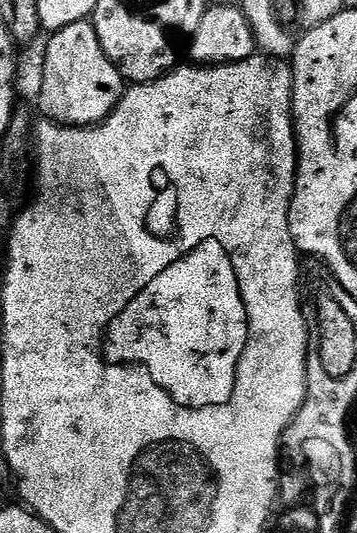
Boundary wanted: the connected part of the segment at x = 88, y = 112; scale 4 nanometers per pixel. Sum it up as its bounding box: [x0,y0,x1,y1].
[38,19,124,128]

